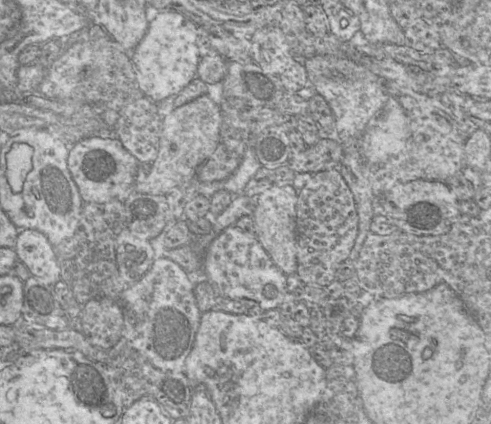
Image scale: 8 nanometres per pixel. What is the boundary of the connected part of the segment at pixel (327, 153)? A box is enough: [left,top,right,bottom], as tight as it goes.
[287,138,343,173]

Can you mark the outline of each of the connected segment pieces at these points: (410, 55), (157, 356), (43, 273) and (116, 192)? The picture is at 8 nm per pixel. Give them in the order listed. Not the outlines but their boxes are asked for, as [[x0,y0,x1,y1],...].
[[380,43,471,71],[120,259,201,372],[14,229,60,285],[68,136,140,206]]

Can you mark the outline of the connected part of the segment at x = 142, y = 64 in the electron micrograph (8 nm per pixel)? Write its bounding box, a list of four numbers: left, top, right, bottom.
[129,10,201,103]

